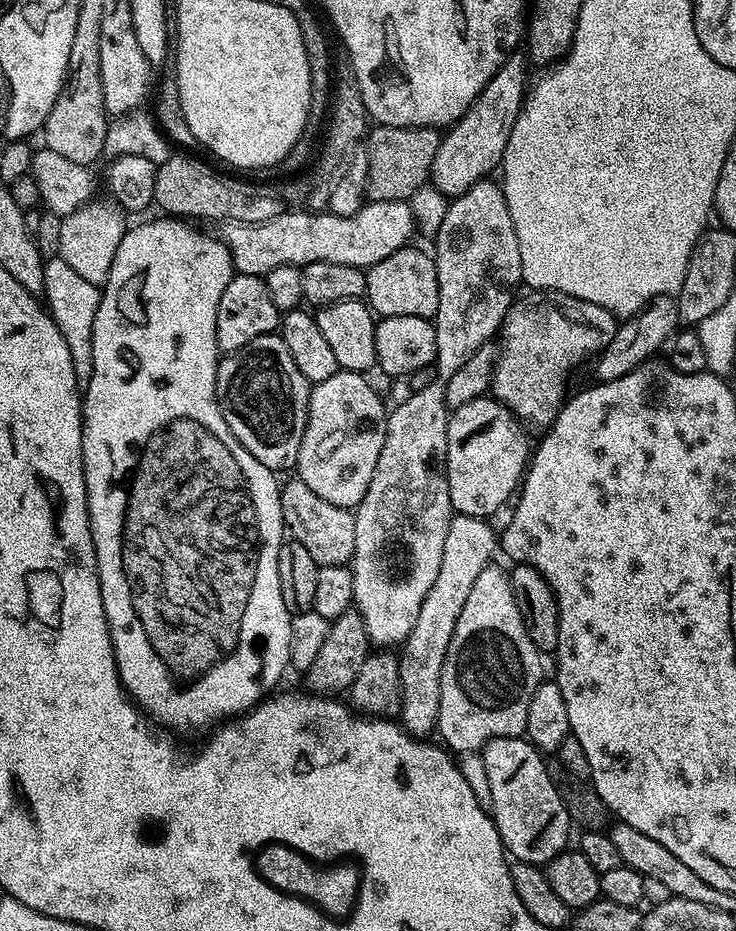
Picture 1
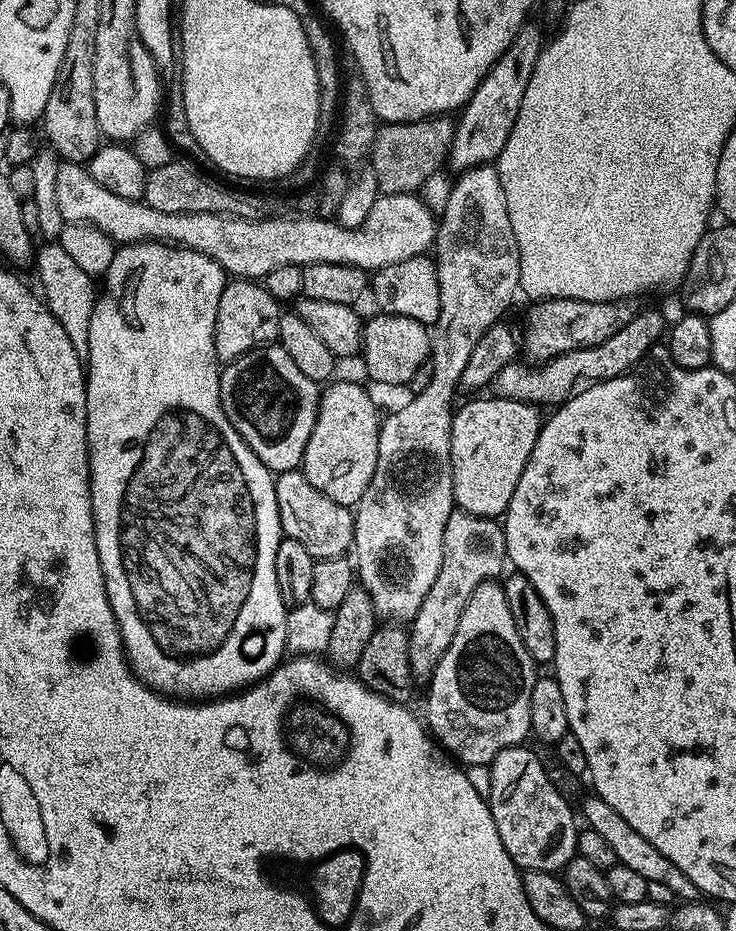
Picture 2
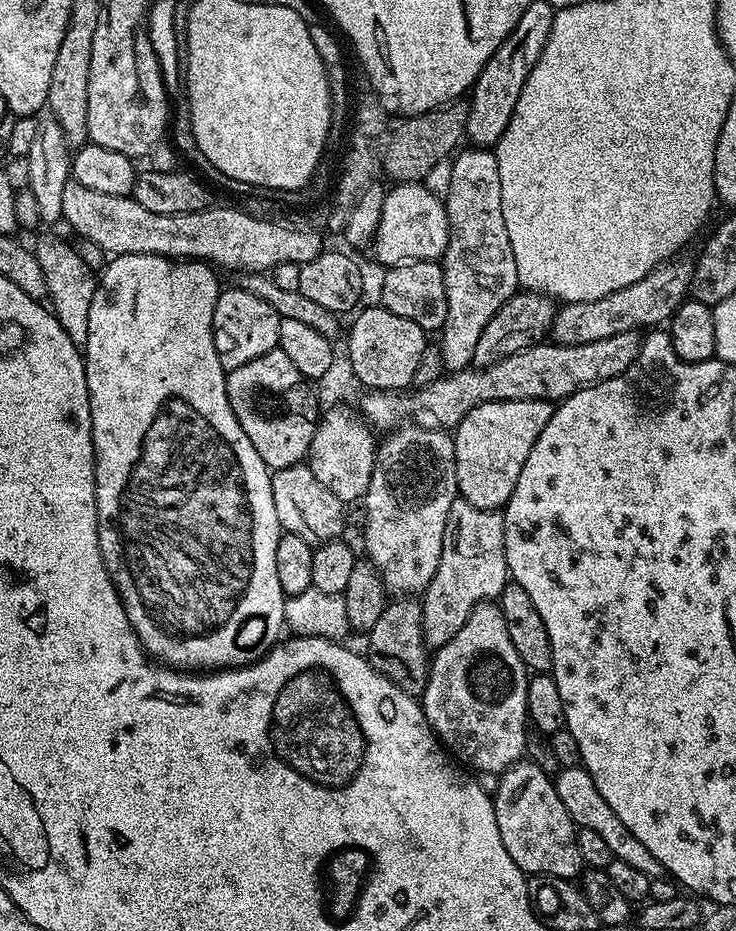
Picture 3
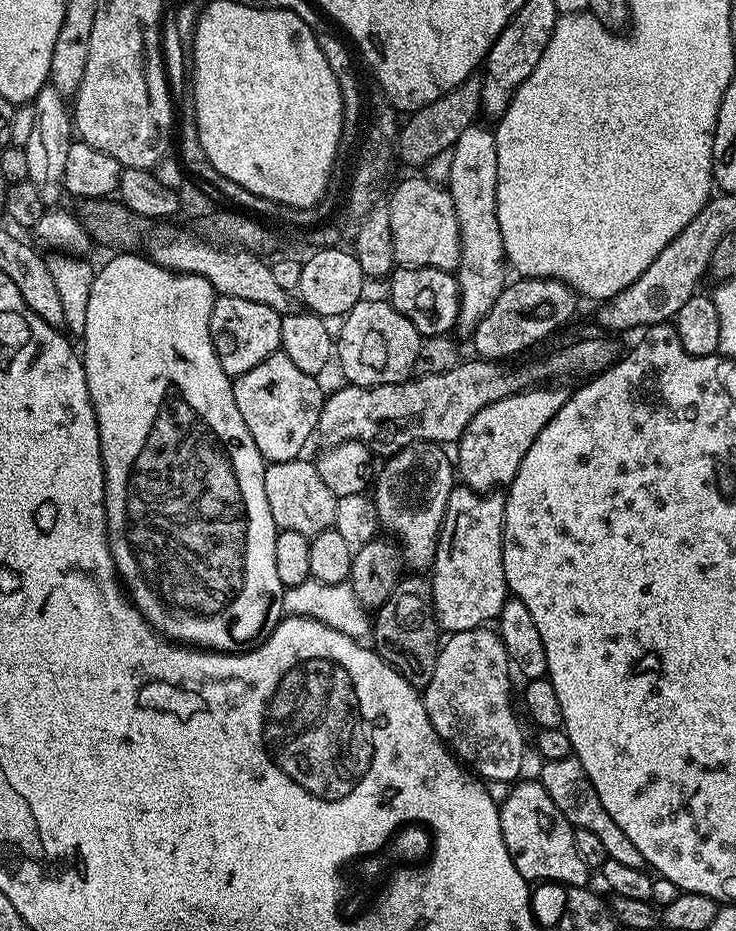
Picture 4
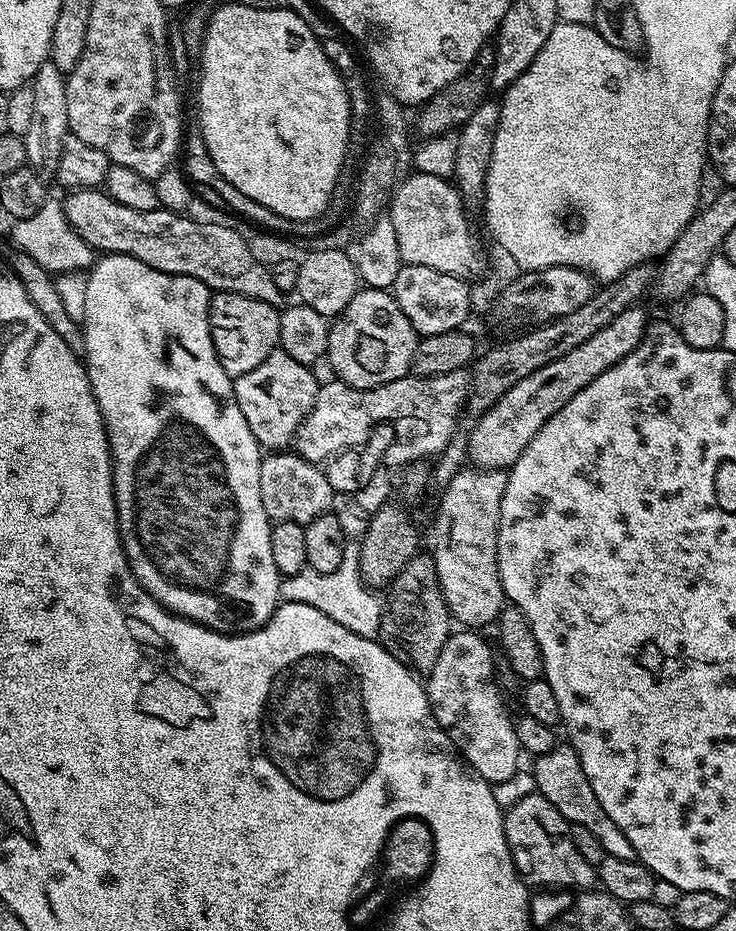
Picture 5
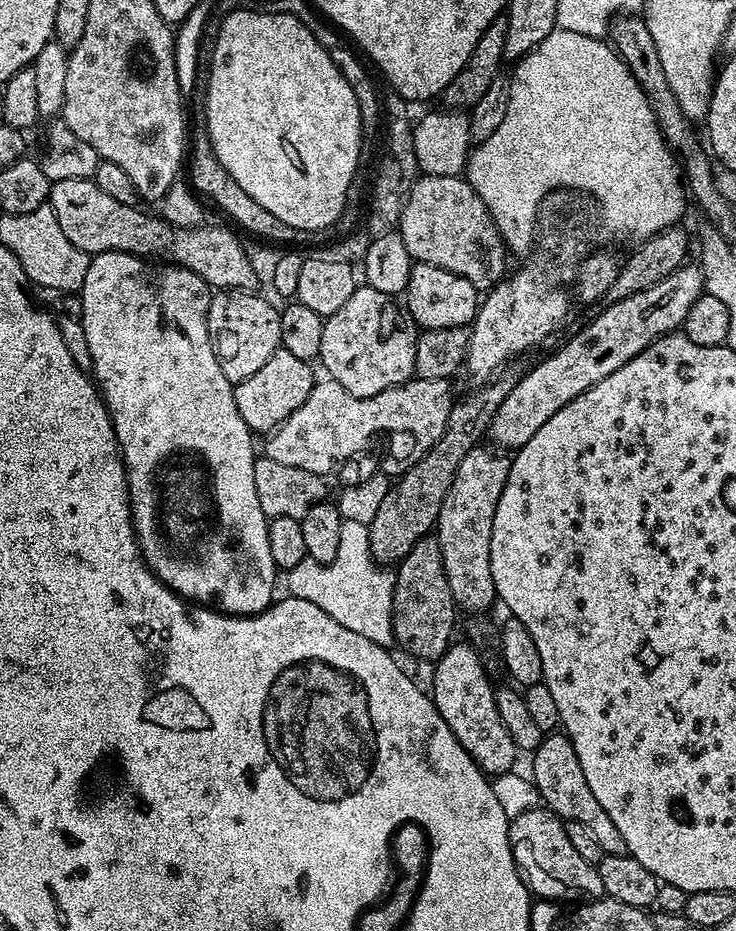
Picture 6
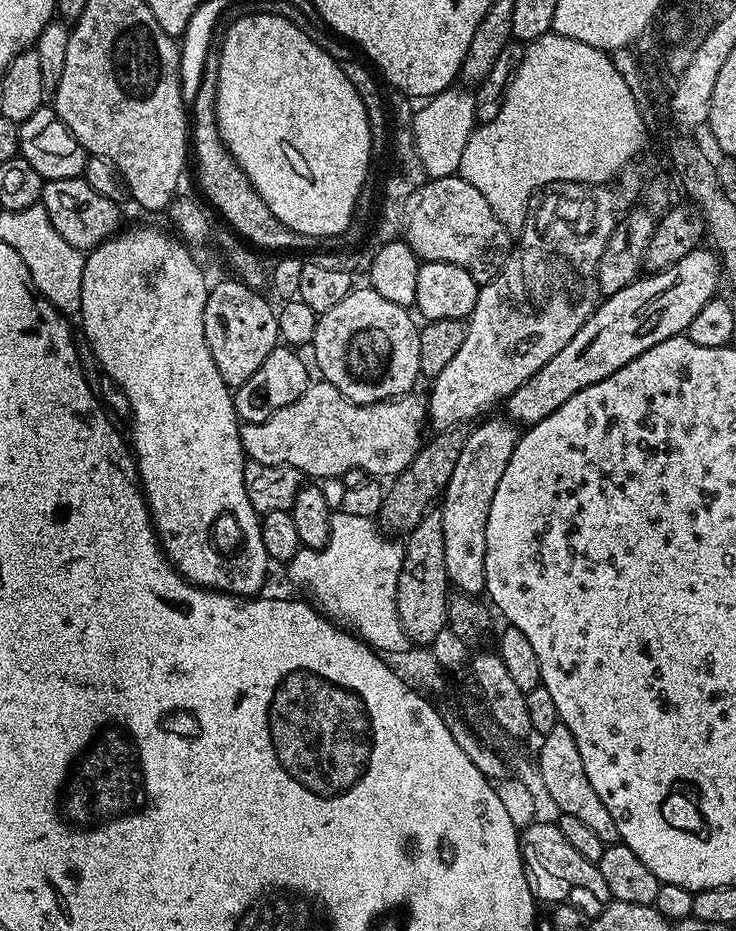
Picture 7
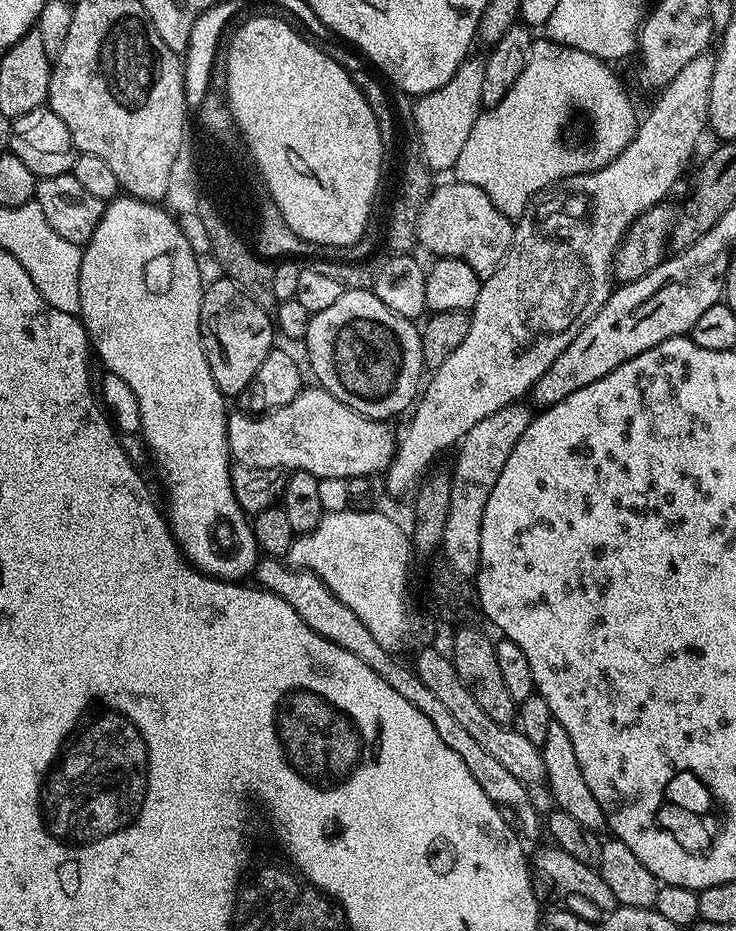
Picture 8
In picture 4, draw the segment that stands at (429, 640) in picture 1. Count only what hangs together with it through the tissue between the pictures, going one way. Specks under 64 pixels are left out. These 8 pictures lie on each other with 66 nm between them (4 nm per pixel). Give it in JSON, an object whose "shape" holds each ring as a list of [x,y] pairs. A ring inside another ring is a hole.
{"shape":[[[467,486],[452,489],[446,502],[446,514],[440,527],[440,536],[436,540],[436,557],[430,569],[432,609],[441,633],[451,634],[485,627],[499,617],[504,601],[509,599],[506,574],[502,570],[505,499],[505,493],[500,490],[483,493],[475,492]]]}

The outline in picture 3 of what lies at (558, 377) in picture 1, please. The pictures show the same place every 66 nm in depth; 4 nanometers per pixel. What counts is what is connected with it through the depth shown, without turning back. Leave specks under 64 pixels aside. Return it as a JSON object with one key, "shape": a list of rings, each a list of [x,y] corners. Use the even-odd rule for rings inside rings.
{"shape":[[[688,254],[673,256],[672,259],[659,264],[653,272],[646,274],[646,278],[622,290],[614,290],[614,294],[606,294],[606,298],[557,307],[550,331],[551,339],[557,344],[585,344],[623,332],[652,330],[671,321],[672,315],[678,310],[678,306],[684,303],[692,287],[696,261],[691,255],[684,255]]]}

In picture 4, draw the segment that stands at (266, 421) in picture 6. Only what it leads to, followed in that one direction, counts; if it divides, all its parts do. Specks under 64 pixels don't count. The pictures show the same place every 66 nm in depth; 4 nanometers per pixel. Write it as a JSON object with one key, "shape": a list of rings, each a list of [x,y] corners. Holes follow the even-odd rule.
{"shape":[[[281,350],[267,356],[254,370],[246,370],[246,374],[232,380],[238,414],[242,414],[242,422],[246,422],[250,438],[254,438],[254,446],[258,446],[268,464],[297,459],[308,439],[314,436],[326,399],[325,389],[320,389],[319,382],[317,377],[298,370]]]}

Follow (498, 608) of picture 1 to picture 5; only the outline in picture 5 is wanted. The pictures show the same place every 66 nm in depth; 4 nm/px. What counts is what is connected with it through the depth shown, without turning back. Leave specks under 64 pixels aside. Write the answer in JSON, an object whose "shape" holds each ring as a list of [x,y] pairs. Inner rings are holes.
{"shape":[[[456,630],[449,636],[438,662],[426,676],[426,691],[438,726],[452,739],[469,768],[499,786],[516,772],[522,749],[513,717],[508,717],[504,696],[496,685],[496,660],[492,648],[476,630]]]}

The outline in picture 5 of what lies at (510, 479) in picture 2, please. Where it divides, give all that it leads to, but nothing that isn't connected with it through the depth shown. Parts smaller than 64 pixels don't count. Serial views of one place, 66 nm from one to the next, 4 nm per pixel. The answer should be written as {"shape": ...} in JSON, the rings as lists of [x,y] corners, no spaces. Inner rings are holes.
{"shape":[[[640,306],[627,308],[618,314],[618,318],[614,318],[614,322],[610,322],[610,326],[602,326],[594,338],[578,346],[578,350],[570,350],[570,354],[534,370],[530,378],[522,378],[510,386],[510,390],[506,390],[506,394],[502,394],[502,398],[498,398],[498,402],[494,402],[494,406],[479,416],[476,425],[470,428],[468,460],[478,468],[511,468],[514,462],[518,462],[522,450],[530,446],[534,434],[538,434],[545,422],[554,418],[554,414],[558,414],[558,410],[562,410],[562,406],[566,406],[566,402],[570,402],[578,390],[594,382],[598,374],[610,370],[610,366],[626,358],[626,354],[639,346],[649,323],[649,317],[644,317]]]}

